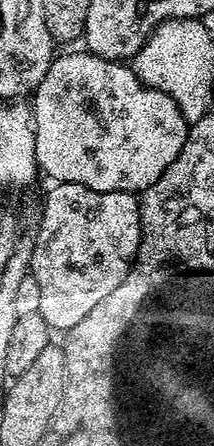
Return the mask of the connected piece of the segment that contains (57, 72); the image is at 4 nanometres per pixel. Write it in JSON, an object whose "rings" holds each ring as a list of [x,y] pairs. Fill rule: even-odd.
{"rings":[[[88,50],[81,51],[70,52],[67,56],[62,56],[62,54],[55,55],[54,61],[50,63],[48,74],[44,74],[40,86],[32,94],[32,101],[34,100],[34,104],[32,103],[32,119],[34,122],[38,167],[43,173],[47,172],[52,178],[51,181],[54,182],[88,186],[97,192],[132,192],[141,194],[156,183],[160,178],[160,174],[164,174],[164,170],[168,170],[168,166],[172,166],[172,162],[176,162],[176,154],[180,154],[180,150],[186,141],[188,125],[184,114],[180,114],[180,106],[176,106],[176,102],[172,102],[172,98],[168,98],[168,94],[164,94],[155,88],[149,88],[149,86],[144,84],[142,79],[134,73],[133,67],[117,60],[105,60],[99,56],[93,56]]]}

